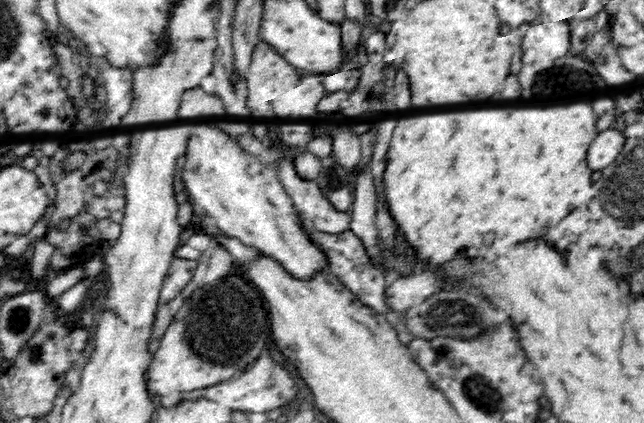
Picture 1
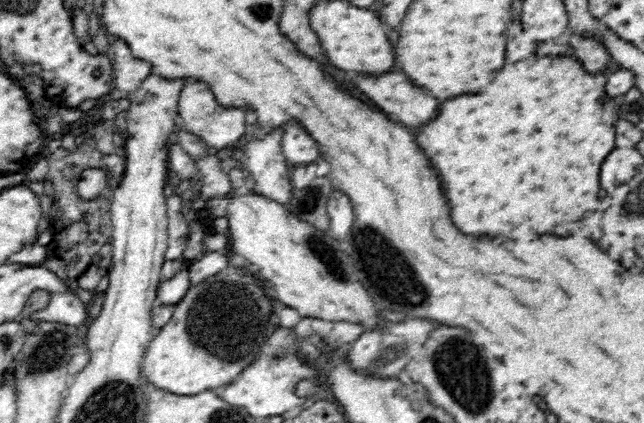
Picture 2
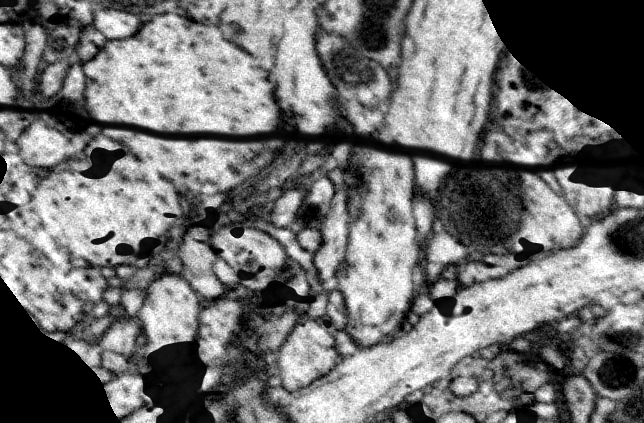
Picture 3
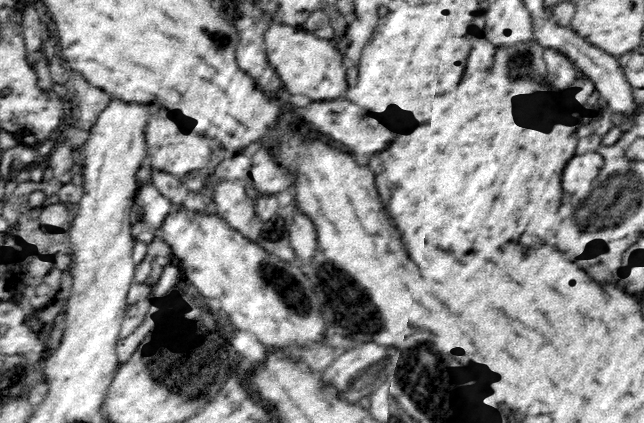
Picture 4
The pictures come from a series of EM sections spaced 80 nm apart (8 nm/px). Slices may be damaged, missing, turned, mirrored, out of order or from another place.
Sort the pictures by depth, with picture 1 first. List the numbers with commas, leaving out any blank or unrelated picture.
1, 3, 4, 2

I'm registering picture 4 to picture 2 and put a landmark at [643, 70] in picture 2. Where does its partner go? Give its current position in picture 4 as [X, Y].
[609, 74]

